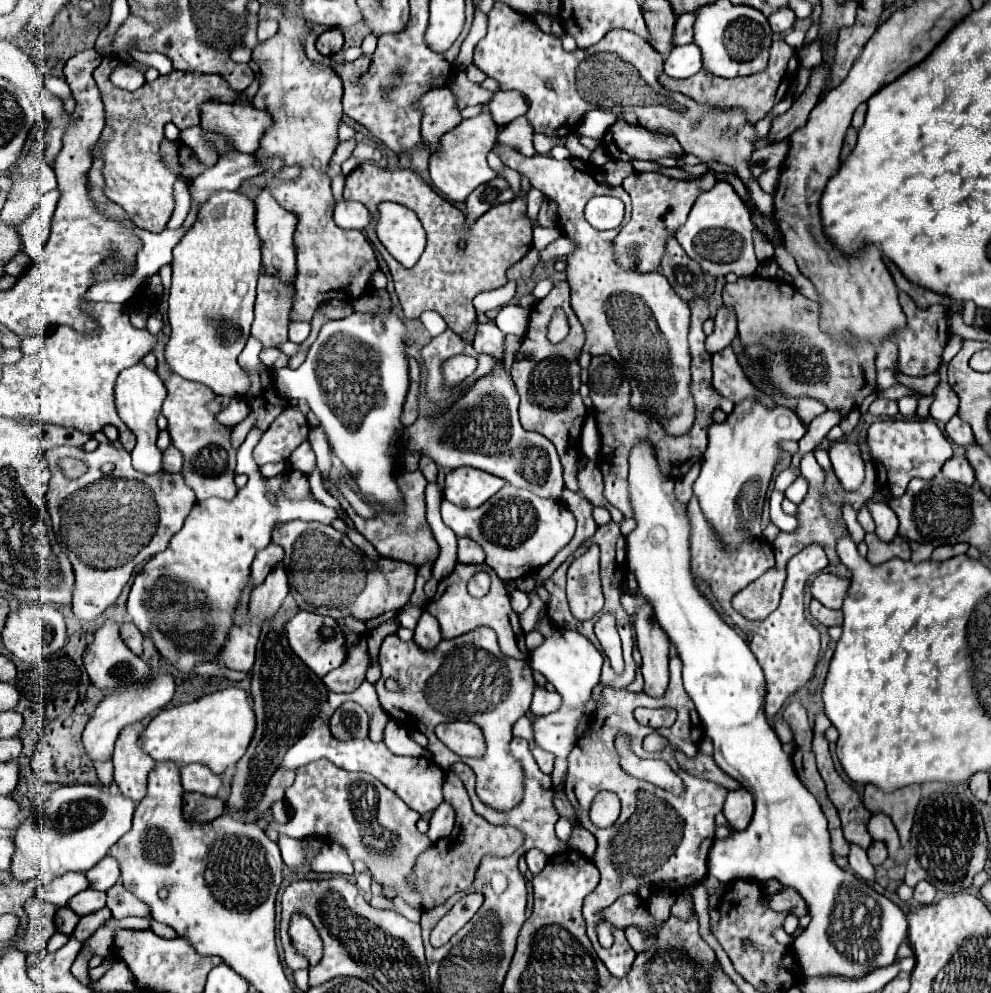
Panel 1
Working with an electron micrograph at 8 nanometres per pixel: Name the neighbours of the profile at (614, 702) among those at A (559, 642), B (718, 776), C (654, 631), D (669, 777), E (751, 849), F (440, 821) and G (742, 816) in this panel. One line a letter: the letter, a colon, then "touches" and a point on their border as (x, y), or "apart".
A: touches (565, 763)
B: touches (711, 780)
C: touches (667, 686)
D: touches (647, 758)
E: touches (689, 696)
F: apart
G: touches (724, 800)

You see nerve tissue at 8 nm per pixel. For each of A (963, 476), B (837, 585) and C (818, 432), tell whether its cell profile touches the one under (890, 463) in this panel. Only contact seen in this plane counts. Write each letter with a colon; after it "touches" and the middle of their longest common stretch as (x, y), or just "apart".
A: touches (944, 463)
B: apart
C: apart

